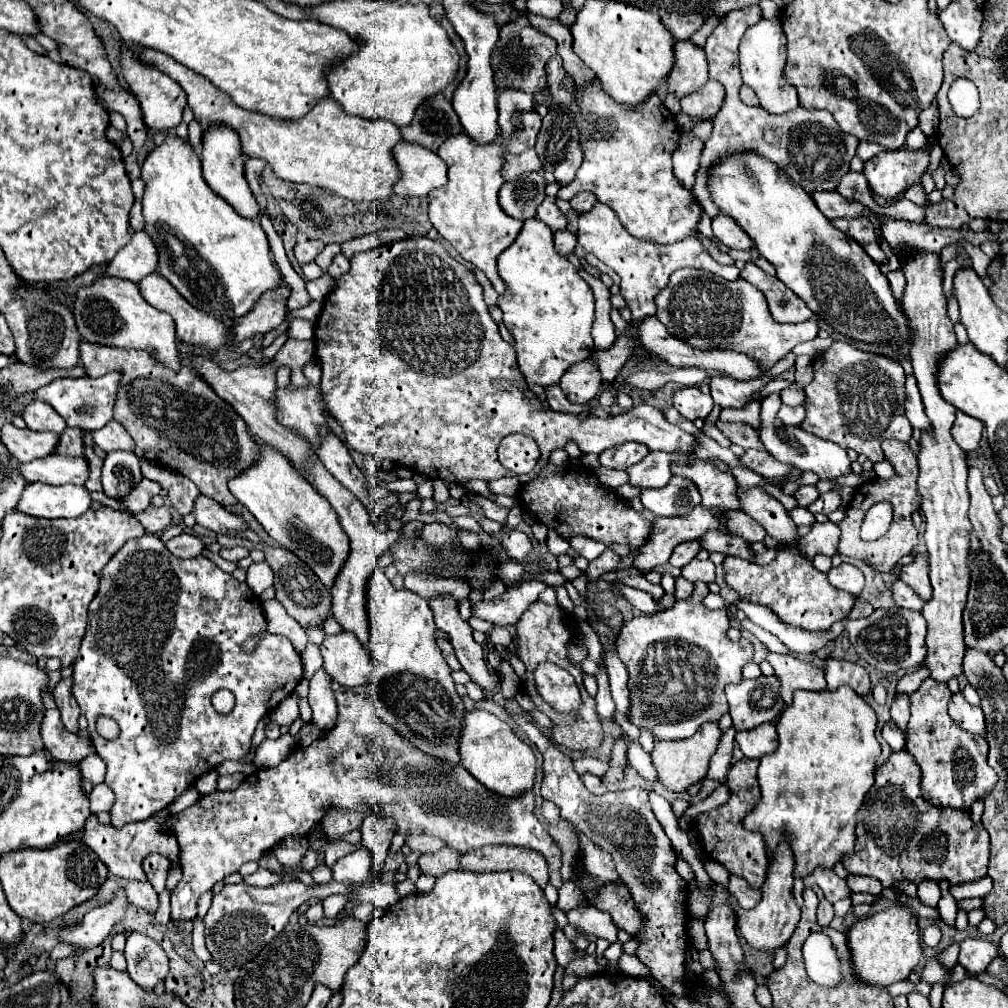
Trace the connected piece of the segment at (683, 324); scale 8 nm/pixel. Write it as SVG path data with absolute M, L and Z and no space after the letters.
M684 268L670 276L666 288L656 296L656 316L670 334L698 350L734 350L758 362L768 372L800 342L808 342L818 334L818 322L812 316L798 324L780 324L770 312L766 298L758 288L738 278L728 282L712 272Z

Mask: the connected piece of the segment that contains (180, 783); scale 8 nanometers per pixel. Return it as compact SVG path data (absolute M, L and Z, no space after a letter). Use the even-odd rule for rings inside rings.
M144 534L142 538L134 538L128 540L118 554L114 554L114 558L106 564L106 568L102 570L102 580L100 580L100 590L96 594L96 598L90 602L90 612L88 612L88 628L86 628L86 636L82 638L82 646L80 646L80 654L76 658L76 662L72 664L72 694L80 706L82 716L86 716L88 720L88 734L92 740L92 746L96 748L96 754L106 762L108 772L106 772L106 786L114 792L116 802L110 810L110 818L112 818L112 826L114 828L122 828L126 824L132 822L142 822L148 820L152 814L164 810L166 806L170 806L184 790L188 790L204 772L216 768L218 764L222 764L224 760L240 760L242 756L246 756L250 752L252 746L252 736L254 730L258 726L258 722L272 710L278 708L278 704L282 700L286 700L296 684L302 680L304 676L304 666L302 666L302 658L296 652L296 648L292 646L292 642L286 636L276 636L276 634L266 634L260 642L254 654L244 654L240 650L242 640L246 640L252 634L258 634L266 630L266 620L260 608L260 600L254 600L252 590L246 586L246 582L242 582L242 590L240 590L240 582L236 578L232 578L230 574L226 574L224 570L220 570L214 562L198 556L198 558L190 558L190 560L182 560L182 558L174 558L170 556L170 552L166 552L166 546L158 540L158 536L154 534ZM218 690L230 690L236 698L236 704L232 708L232 712L228 714L220 714L214 710L210 698L214 692ZM98 716L108 716L112 720L118 722L120 726L120 734L116 740L104 740L100 738L100 734L96 732L96 718Z

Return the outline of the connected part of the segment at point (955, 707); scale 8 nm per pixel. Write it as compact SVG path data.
M962 694L952 696L952 700L948 704L948 712L960 728L964 728L968 732L974 732L974 734L980 734L980 736L986 736L986 724L984 724L982 710L966 704Z

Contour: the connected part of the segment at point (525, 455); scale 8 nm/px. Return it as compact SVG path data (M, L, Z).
M510 434L498 444L498 460L512 474L528 474L540 458L538 444L524 434Z

